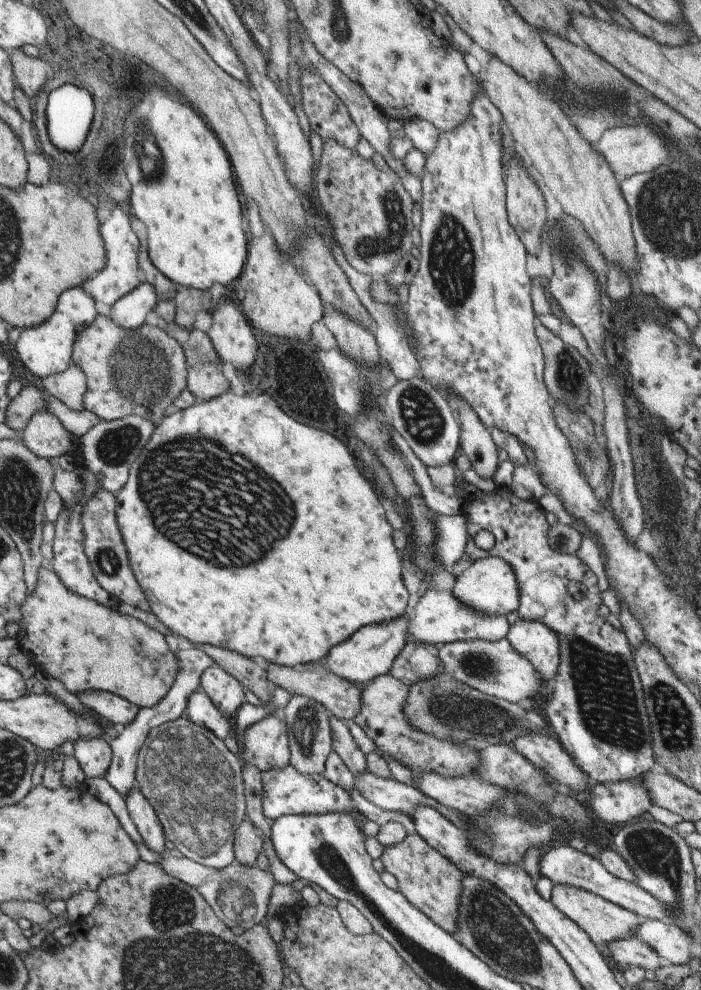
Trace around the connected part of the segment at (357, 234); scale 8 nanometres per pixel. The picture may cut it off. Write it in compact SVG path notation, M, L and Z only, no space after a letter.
M325 140L319 156L316 190L319 206L333 226L335 242L341 247L349 266L357 272L363 272L372 278L385 277L393 270L397 261L414 252L410 234L413 230L411 198L391 169L377 168L371 159L361 158L354 149L339 146L335 140Z

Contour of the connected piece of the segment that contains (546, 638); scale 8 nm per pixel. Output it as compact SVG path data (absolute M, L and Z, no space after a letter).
M519 619L510 625L504 638L543 676L543 686L548 686L544 692L548 693L559 664L559 636L540 621Z

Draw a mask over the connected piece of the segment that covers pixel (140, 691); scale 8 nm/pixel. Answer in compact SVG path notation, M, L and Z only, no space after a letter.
M43 563L39 567L39 570L37 571L37 584L35 584L35 590L33 590L31 594L26 593L23 604L19 606L19 612L21 612L21 620L18 624L25 631L25 634L23 634L23 636L21 636L21 640L19 640L19 646L22 644L21 651L25 654L25 656L27 656L27 658L29 658L36 670L43 670L42 673L44 675L48 673L53 678L61 681L61 684L63 684L63 686L65 686L65 688L71 692L71 694L81 694L83 690L85 690L85 692L99 690L115 694L115 696L119 696L127 700L127 702L138 706L139 708L150 707L155 706L155 704L157 704L165 696L165 694L167 694L167 690L169 690L173 682L175 682L175 676L177 676L178 669L178 660L167 647L163 635L155 630L152 630L150 627L147 627L143 622L135 619L135 617L124 615L123 613L120 614L111 608L97 604L97 602L94 600L89 600L83 598L82 596L77 596L77 594L74 592L69 592L69 590L67 590L67 588L61 584L59 577L55 574L55 572L53 572L51 565Z

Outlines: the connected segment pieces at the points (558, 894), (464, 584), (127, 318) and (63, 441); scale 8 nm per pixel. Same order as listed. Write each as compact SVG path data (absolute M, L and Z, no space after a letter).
M552 886L550 901L553 906L564 914L571 922L574 922L594 945L603 948L606 944L619 940L619 938L633 937L635 928L640 925L641 918L635 913L629 912L600 896L593 893L573 888L572 886Z
M487 556L487 558L473 561L467 569L455 577L451 594L463 606L471 608L473 612L487 614L487 616L506 615L515 610L519 604L519 588L517 588L515 572L511 570L511 566L507 562L503 562L497 556Z
M141 280L131 292L127 292L110 306L109 316L125 331L131 331L144 323L147 312L154 310L157 300L153 286Z
M49 411L30 416L20 438L35 456L55 461L58 456L72 452L77 436L67 431Z

